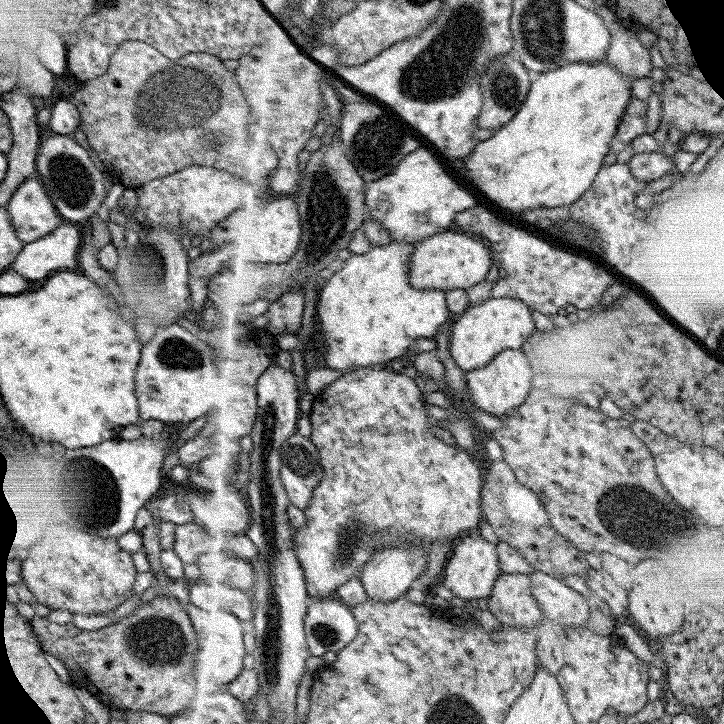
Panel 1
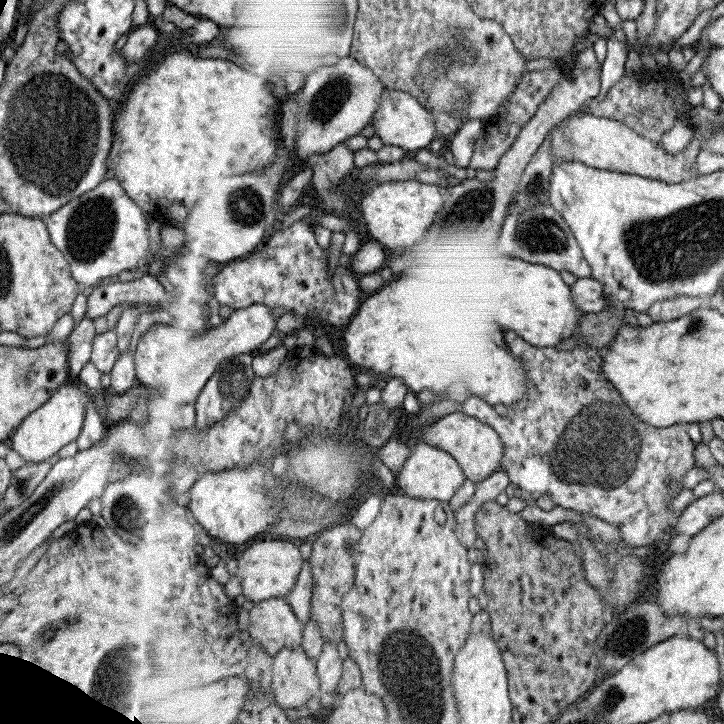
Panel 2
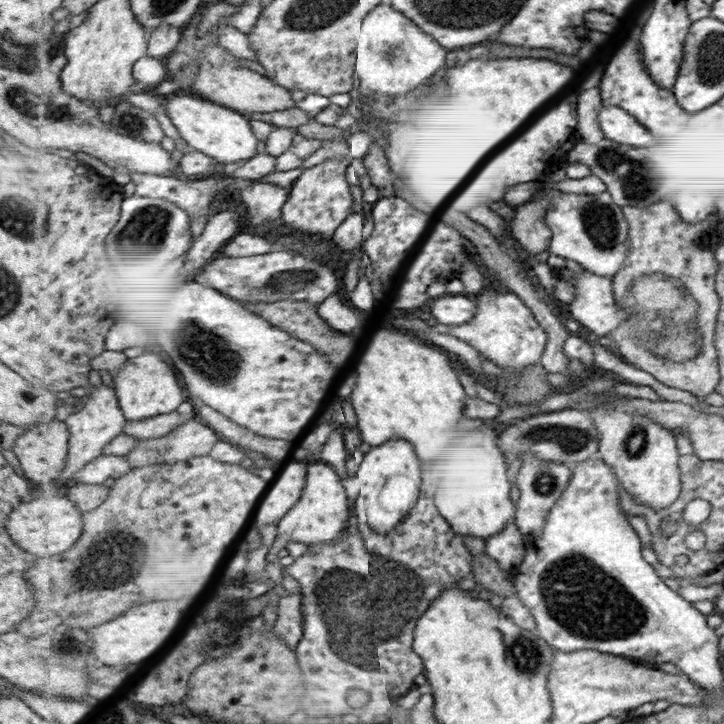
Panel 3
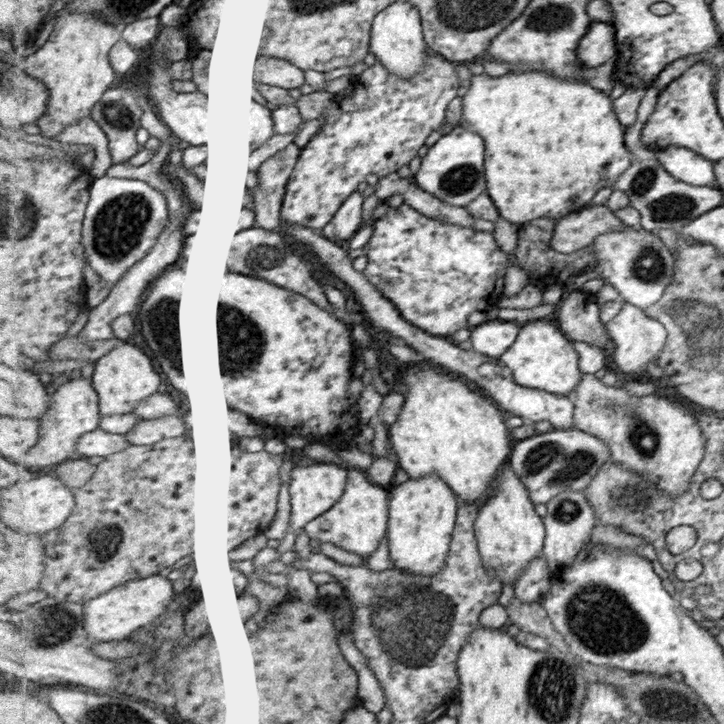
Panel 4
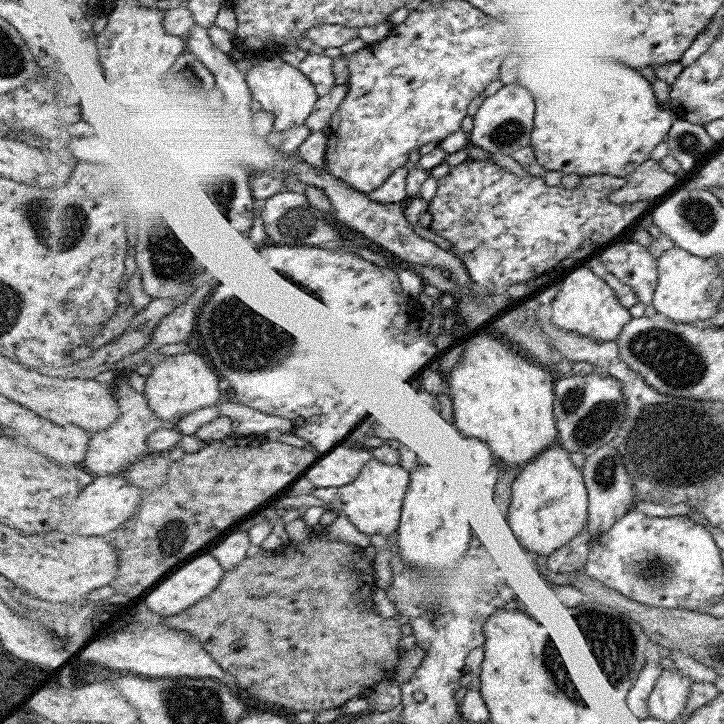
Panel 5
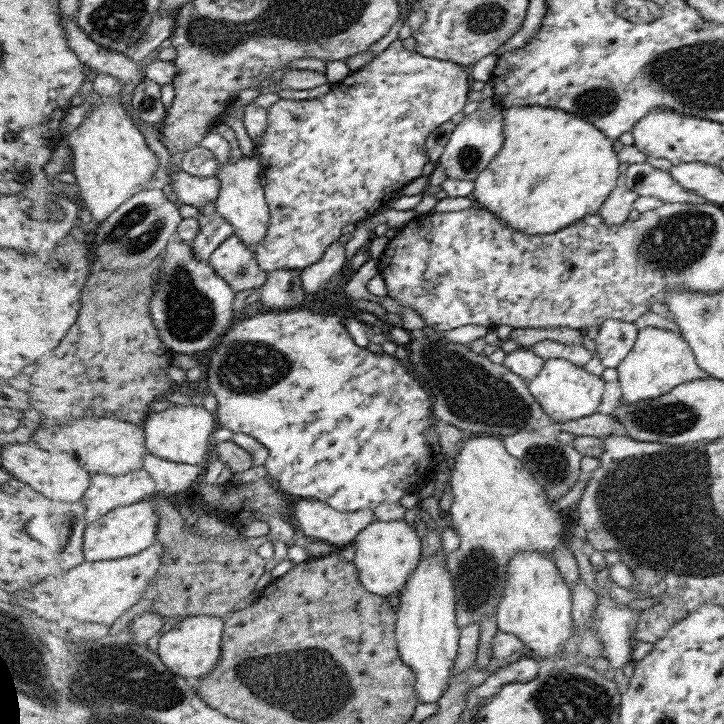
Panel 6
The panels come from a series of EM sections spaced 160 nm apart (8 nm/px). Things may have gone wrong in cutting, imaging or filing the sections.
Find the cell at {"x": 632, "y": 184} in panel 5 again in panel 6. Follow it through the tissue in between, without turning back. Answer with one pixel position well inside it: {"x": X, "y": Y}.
{"x": 621, "y": 204}

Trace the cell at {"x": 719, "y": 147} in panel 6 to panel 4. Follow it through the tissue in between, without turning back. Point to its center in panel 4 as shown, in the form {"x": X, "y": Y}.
{"x": 686, "y": 115}

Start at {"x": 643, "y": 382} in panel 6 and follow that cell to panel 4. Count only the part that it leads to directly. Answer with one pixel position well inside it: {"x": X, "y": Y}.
{"x": 639, "y": 340}

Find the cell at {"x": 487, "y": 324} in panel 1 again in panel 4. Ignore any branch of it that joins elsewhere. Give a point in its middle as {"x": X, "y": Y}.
{"x": 357, "y": 523}

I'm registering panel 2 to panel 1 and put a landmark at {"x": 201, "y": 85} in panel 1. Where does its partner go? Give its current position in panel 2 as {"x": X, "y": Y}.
{"x": 475, "y": 53}

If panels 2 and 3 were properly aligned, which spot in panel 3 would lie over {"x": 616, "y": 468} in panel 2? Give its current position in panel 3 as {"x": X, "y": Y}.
{"x": 348, "y": 642}

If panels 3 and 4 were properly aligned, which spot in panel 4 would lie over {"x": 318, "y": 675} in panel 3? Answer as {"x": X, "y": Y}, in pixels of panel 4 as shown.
{"x": 352, "y": 672}

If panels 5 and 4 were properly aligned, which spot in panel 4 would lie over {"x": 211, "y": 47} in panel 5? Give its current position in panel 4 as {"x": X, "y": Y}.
{"x": 143, "y": 79}

